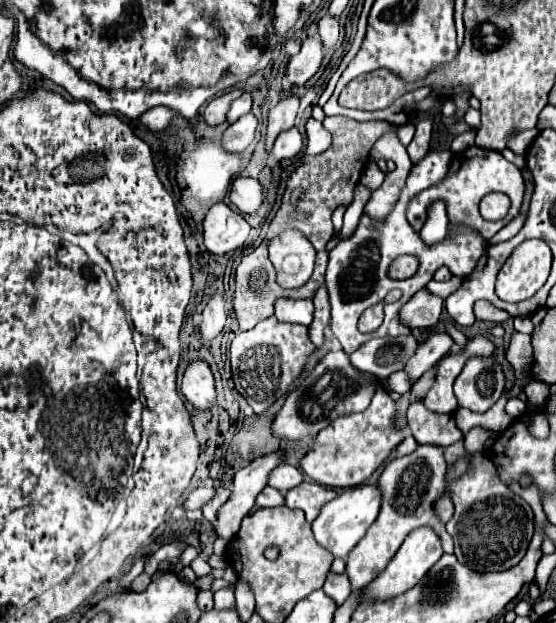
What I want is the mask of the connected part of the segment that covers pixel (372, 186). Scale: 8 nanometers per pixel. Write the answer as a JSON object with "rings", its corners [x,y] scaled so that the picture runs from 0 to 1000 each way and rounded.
{"rings":[[[664,258],[649,281],[649,297],[656,297],[664,307],[674,307],[685,300],[689,287],[692,287],[692,278],[674,265],[674,258]]]}

